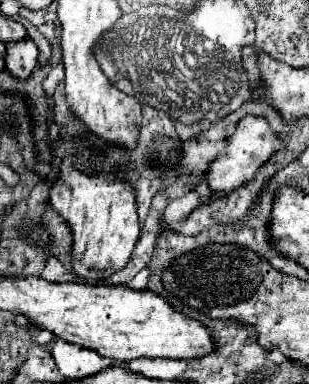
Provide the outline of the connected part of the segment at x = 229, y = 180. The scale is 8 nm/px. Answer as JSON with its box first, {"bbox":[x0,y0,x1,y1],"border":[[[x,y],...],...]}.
{"bbox":[205,116,285,196],"border":[[[245,116],[235,132],[229,136],[227,146],[225,146],[225,156],[217,156],[215,162],[209,166],[207,174],[205,174],[205,182],[209,186],[209,190],[217,196],[225,196],[229,192],[233,192],[235,188],[239,188],[243,182],[251,180],[255,176],[255,172],[269,160],[269,156],[273,156],[273,152],[277,148],[285,146],[269,128],[269,124],[265,124],[263,118],[257,116]]]}

